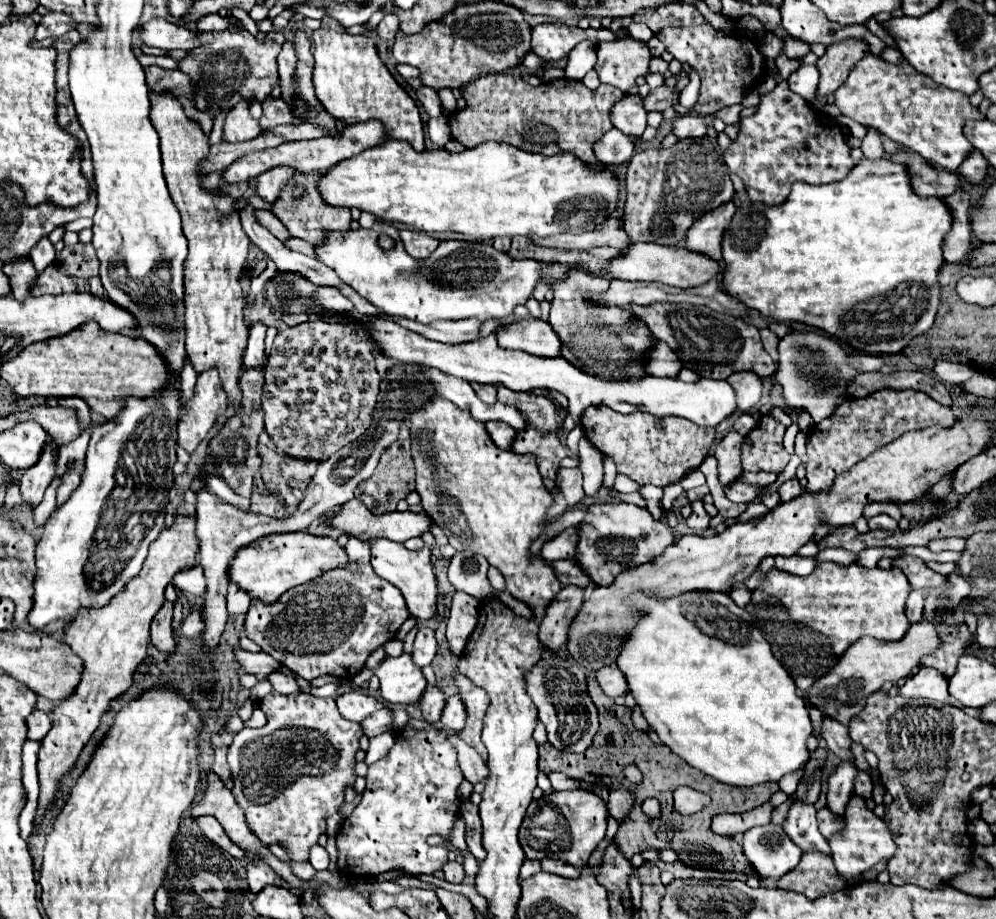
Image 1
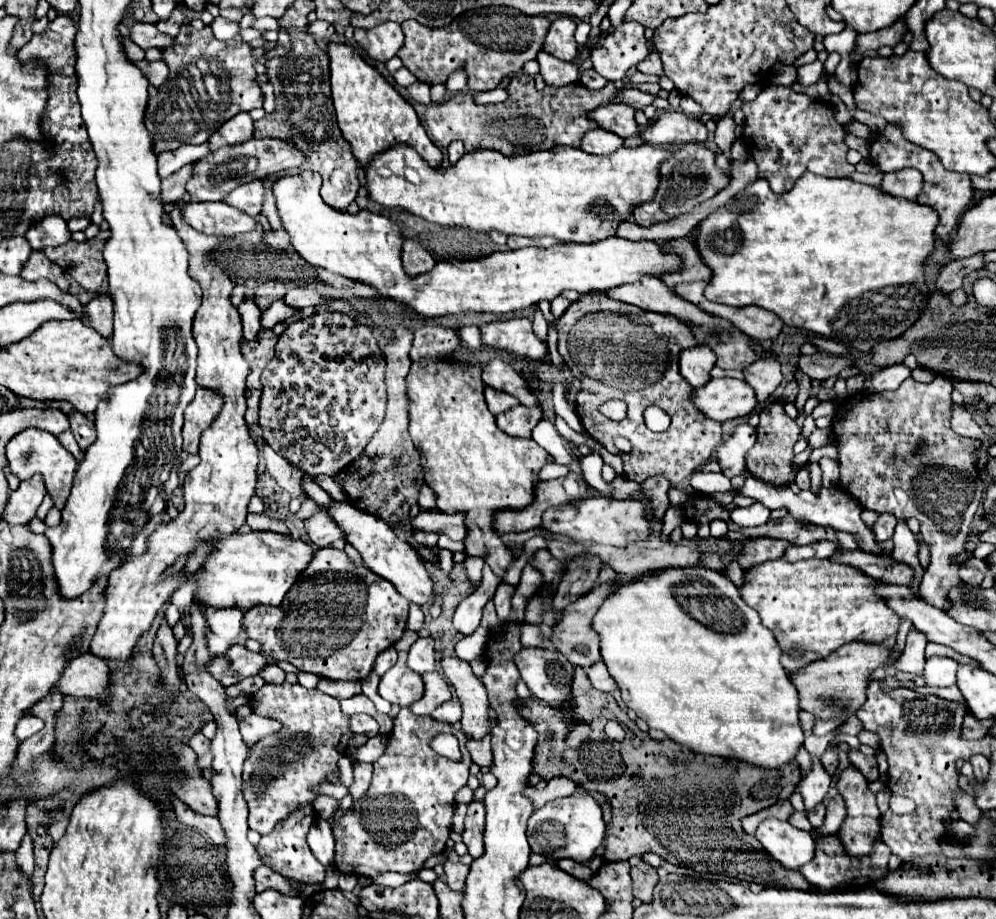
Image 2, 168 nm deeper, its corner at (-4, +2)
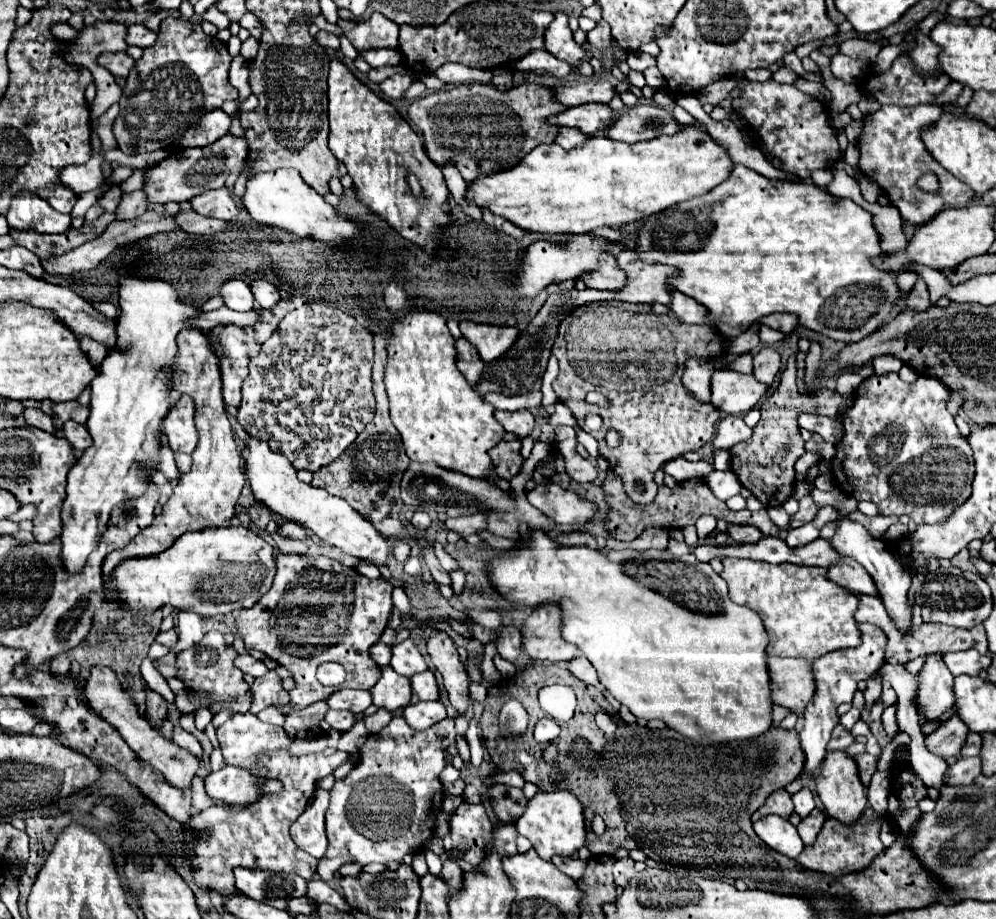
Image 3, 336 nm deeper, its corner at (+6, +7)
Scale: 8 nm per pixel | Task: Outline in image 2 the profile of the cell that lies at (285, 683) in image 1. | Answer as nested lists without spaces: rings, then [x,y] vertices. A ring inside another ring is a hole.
[[[276,664],[266,666],[266,668],[260,672],[260,676],[262,676],[268,684],[282,684],[282,682],[286,680],[286,672],[284,672],[282,668],[278,668]]]

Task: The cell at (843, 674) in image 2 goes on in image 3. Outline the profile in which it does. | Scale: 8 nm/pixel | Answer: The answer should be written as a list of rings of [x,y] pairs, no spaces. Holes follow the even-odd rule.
[[[768,657],[772,703],[790,711],[804,711],[814,697],[812,663],[804,659]]]

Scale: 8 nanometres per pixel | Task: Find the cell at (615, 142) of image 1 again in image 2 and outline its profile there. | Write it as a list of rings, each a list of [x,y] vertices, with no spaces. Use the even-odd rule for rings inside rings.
[[[590,130],[584,138],[582,138],[582,150],[588,154],[598,154],[598,156],[610,156],[614,154],[618,148],[624,146],[624,140],[610,134],[608,130]]]

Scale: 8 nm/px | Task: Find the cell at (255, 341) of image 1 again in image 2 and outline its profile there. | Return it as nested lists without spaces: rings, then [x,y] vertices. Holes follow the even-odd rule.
[[[244,300],[238,306],[238,310],[242,316],[242,328],[244,328],[246,340],[254,340],[254,336],[258,336],[258,332],[262,330],[262,324],[260,324],[262,310],[254,304],[254,300]]]

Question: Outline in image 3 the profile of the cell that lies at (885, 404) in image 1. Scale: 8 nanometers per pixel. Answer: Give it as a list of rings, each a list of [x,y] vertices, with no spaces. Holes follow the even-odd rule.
[[[886,373],[886,375],[872,375],[868,379],[864,379],[860,383],[860,387],[854,391],[854,399],[852,399],[852,407],[842,415],[844,421],[844,437],[842,441],[836,445],[836,457],[832,461],[832,473],[836,479],[836,485],[852,495],[856,501],[872,501],[878,505],[878,513],[888,517],[888,515],[908,515],[912,521],[916,523],[942,523],[946,521],[952,511],[962,505],[972,491],[972,479],[974,479],[974,457],[972,457],[972,449],[968,445],[968,441],[964,437],[960,437],[960,431],[954,423],[954,417],[948,413],[946,409],[946,401],[950,397],[950,391],[946,385],[942,385],[938,379],[932,377],[920,377],[916,383],[904,383],[898,373]]]

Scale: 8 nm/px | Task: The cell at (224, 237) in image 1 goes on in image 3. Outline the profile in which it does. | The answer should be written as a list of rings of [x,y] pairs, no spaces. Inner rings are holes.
[[[182,331],[178,335],[178,355],[176,355],[176,381],[174,391],[180,395],[188,395],[194,401],[196,413],[196,429],[198,429],[198,447],[192,453],[194,465],[192,471],[182,475],[178,485],[174,487],[172,497],[162,507],[160,515],[154,517],[152,525],[138,533],[124,549],[112,551],[104,561],[104,579],[108,579],[110,571],[128,557],[148,557],[168,549],[180,535],[188,531],[200,531],[206,527],[226,527],[232,523],[234,505],[240,497],[240,491],[246,483],[242,473],[242,455],[234,441],[234,433],[230,421],[224,411],[222,401],[222,383],[220,383],[220,369],[218,357],[212,353],[206,333],[202,331]]]

